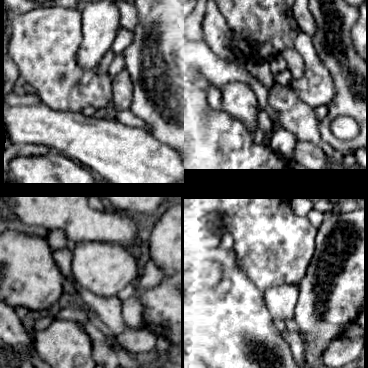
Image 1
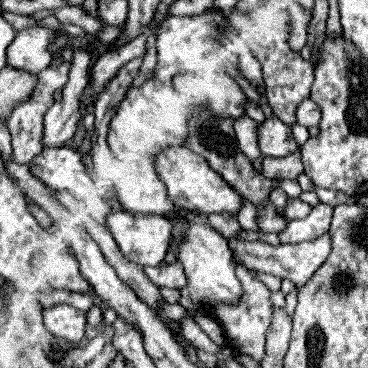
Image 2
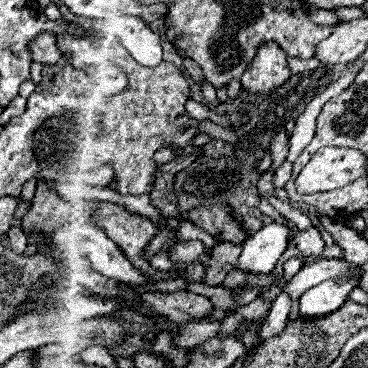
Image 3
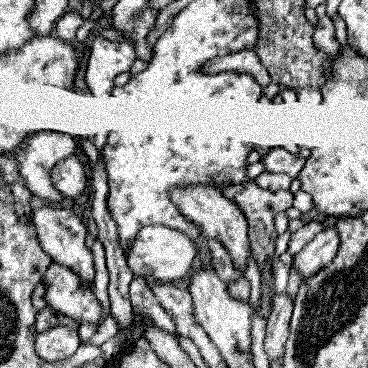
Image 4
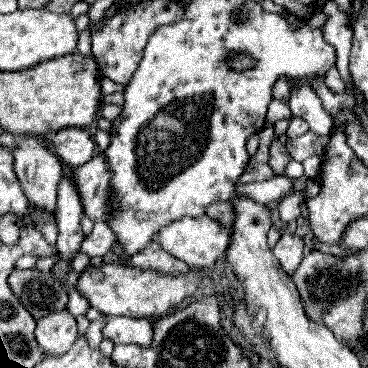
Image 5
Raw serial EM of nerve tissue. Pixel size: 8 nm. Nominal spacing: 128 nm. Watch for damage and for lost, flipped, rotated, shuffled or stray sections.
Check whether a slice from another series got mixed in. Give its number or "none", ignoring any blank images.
3

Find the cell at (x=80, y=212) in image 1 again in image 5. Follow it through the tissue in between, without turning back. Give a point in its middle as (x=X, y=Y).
(x=75, y=147)

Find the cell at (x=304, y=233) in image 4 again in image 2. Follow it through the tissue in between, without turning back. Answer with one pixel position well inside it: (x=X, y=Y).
(x=299, y=231)

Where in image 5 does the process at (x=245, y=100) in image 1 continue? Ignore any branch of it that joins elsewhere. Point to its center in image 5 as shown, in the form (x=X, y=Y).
(x=300, y=150)

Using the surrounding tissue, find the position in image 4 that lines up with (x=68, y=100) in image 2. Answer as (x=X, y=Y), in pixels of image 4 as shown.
(x=73, y=78)

